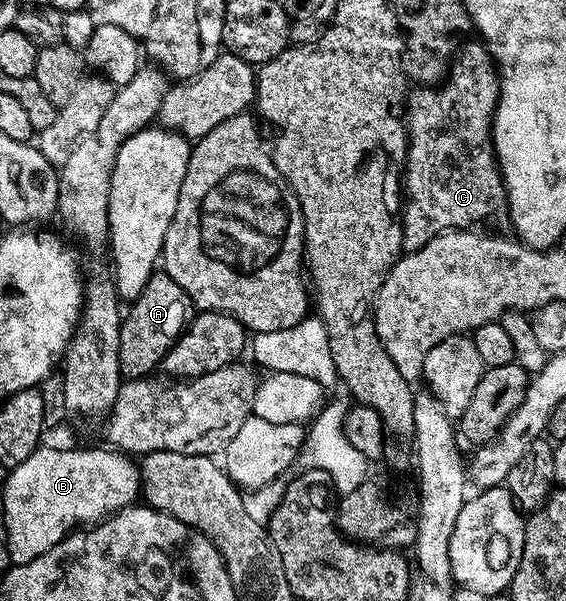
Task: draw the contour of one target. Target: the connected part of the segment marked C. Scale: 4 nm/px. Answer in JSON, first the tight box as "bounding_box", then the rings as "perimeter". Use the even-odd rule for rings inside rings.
{"bounding_box":[402,42,510,251],"perimeter":[[[467,42],[451,62],[449,74],[437,85],[418,85],[406,96],[406,166],[404,168],[404,206],[402,208],[402,246],[415,251],[444,231],[470,229],[490,222],[494,229],[510,227],[510,206],[498,158],[494,156],[492,128],[498,104],[498,67],[485,43]]]}

